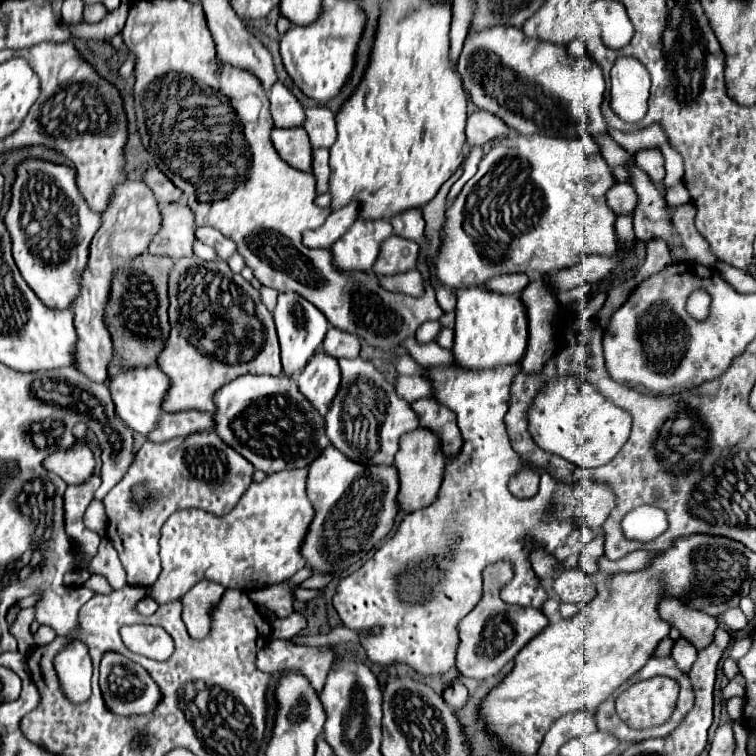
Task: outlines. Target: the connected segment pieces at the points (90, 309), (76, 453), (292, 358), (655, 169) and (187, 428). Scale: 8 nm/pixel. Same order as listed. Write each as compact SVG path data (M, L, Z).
M126 179L124 185L118 185L118 189L114 189L114 197L110 197L110 205L106 213L102 213L100 217L102 225L98 227L98 231L90 241L90 257L86 269L80 275L78 297L74 299L74 305L70 309L74 313L74 327L78 331L78 341L74 345L74 367L92 381L104 383L108 377L106 365L112 357L112 341L110 333L104 327L102 315L104 315L104 303L110 293L112 271L146 251L150 239L160 229L160 209L154 199L154 193L142 181Z
M76 441L70 449L54 451L46 461L42 461L44 469L62 477L68 485L84 483L94 471L94 457L86 443Z
M282 291L278 295L278 305L274 309L274 323L276 323L280 347L282 347L282 367L284 367L284 371L286 373L302 371L306 367L306 363L310 361L310 357L316 353L316 349L324 341L324 335L328 331L326 317L322 315L320 309L310 305L310 301L306 301L298 293Z
M656 149L640 151L640 153L634 157L634 161L636 161L636 165L638 165L642 171L648 173L648 177L650 177L662 191L666 191L664 185L662 185L662 177L664 177L664 157L662 157L662 153L658 153Z
M182 411L182 413L162 413L158 419L158 429L148 435L148 441L162 443L174 437L186 437L196 431L212 429L214 419L212 413L202 413L202 411Z

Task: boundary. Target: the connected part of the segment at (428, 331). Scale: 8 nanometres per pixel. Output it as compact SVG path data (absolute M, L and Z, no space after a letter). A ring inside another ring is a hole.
M428 321L428 323L424 323L424 325L418 327L416 337L418 337L422 343L428 343L428 341L434 341L434 339L436 339L438 331L440 331L440 323L438 323L438 321Z

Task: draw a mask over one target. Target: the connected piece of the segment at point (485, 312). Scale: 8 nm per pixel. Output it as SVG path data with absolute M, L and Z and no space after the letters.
M484 287L460 289L456 291L456 295L458 305L456 305L456 327L452 347L454 365L462 369L482 371L522 361L526 353L528 323L518 295L498 295L486 291Z

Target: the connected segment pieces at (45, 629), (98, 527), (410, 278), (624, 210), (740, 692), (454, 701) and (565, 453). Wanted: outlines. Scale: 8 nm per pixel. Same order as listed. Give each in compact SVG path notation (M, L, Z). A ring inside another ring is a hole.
M40 625L40 629L34 635L34 641L36 641L36 645L46 645L46 643L54 641L54 637L56 637L54 629L50 629L48 625Z
M102 501L90 503L90 507L86 509L86 515L84 515L84 525L88 529L104 535L104 531L106 531L106 511L104 511Z
M414 269L414 271L406 271L406 273L398 273L398 275L392 275L392 277L380 277L382 287L386 291L392 291L392 293L404 293L404 295L422 295L424 291L424 285L422 285L422 277L420 273Z
M616 183L606 193L606 203L616 215L632 215L636 207L636 199L638 195L630 183Z
M738 674L722 690L722 697L727 701L732 696L745 696L745 679L741 674Z
M454 681L454 685L448 685L448 687L444 689L442 697L444 697L444 701L446 701L450 707L460 709L460 707L464 707L464 703L466 703L466 699L468 699L468 689L466 689L460 681Z
M567 375L542 385L528 409L528 429L540 449L592 469L606 465L620 451L630 435L632 418L619 407L613 409L612 402L600 394L593 405L590 401L578 401L576 392L581 382L579 375Z

